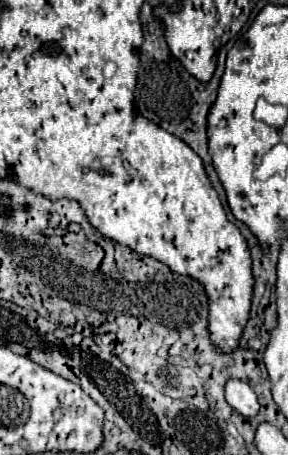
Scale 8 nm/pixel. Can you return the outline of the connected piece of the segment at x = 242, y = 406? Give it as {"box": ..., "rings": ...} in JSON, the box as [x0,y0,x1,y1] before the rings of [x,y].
{"box":[226,379,260,419],"rings":[[[238,379],[228,381],[226,383],[226,401],[232,409],[236,409],[238,413],[242,413],[244,417],[250,417],[250,419],[256,417],[260,411],[258,397],[246,381],[238,381]]]}

